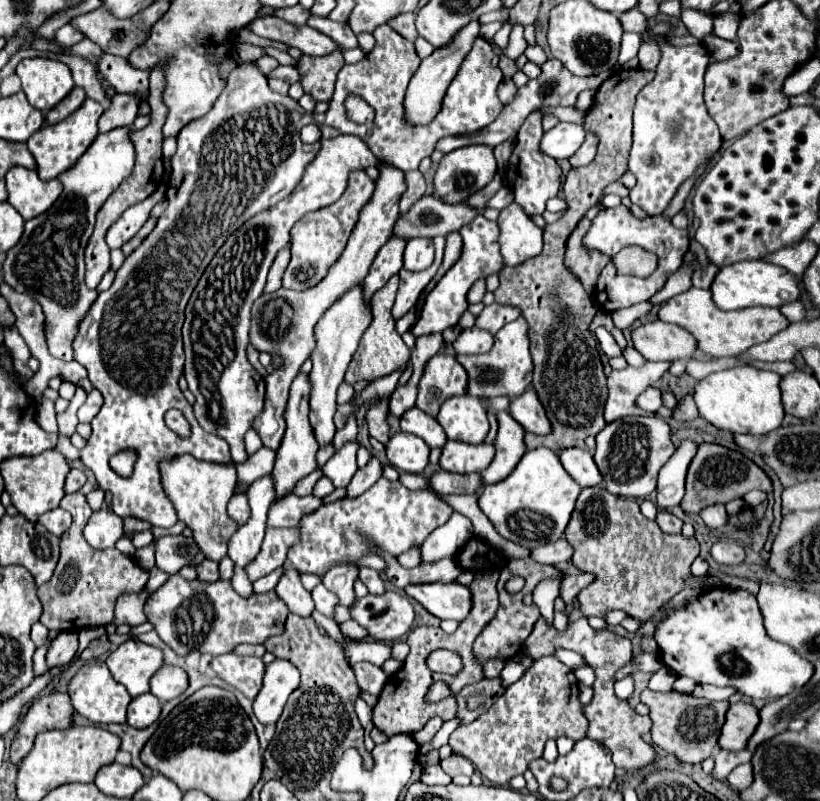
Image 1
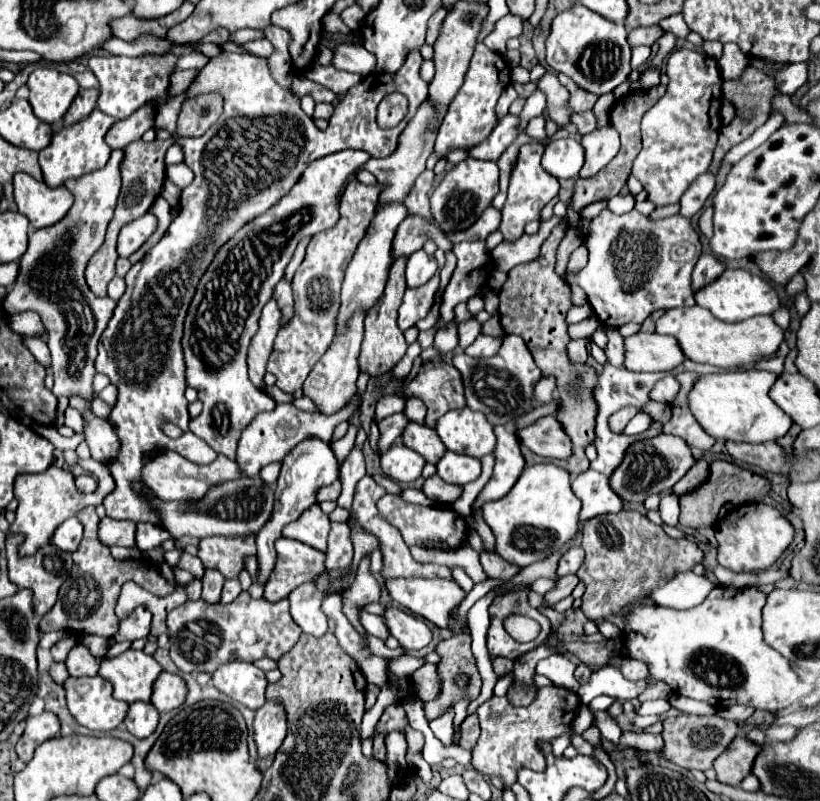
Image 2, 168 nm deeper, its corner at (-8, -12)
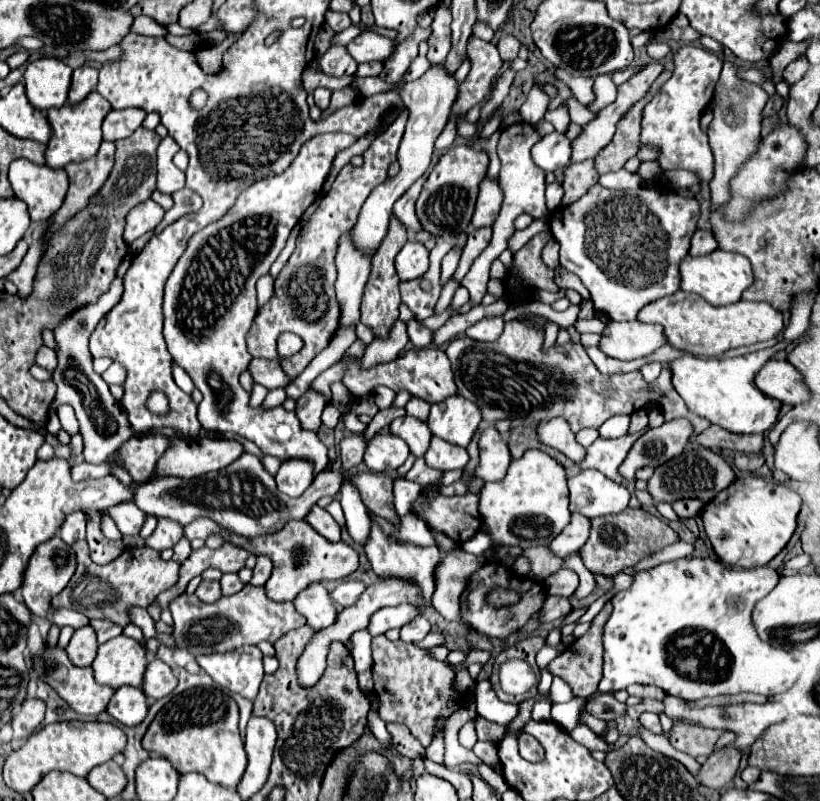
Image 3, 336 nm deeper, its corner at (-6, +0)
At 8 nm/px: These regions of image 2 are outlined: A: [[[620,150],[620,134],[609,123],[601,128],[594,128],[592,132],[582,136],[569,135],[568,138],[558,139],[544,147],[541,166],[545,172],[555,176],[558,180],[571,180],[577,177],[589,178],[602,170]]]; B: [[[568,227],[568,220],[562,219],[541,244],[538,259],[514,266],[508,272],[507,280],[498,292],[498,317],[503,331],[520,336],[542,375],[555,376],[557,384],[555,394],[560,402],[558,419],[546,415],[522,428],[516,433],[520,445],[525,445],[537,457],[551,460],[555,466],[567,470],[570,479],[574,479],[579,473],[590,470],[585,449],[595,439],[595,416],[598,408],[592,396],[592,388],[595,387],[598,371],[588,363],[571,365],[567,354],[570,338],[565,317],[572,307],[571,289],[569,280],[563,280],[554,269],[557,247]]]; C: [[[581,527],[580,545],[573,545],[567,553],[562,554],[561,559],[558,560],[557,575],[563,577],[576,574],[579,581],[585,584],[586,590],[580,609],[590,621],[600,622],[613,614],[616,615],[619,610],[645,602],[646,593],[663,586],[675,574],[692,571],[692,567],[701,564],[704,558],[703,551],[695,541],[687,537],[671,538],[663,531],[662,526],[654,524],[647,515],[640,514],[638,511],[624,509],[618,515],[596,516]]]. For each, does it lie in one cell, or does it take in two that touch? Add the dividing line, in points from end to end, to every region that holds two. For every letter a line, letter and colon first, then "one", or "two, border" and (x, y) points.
A: two, border (579, 136), (584, 159), (577, 174), (578, 176)
B: two, border (558, 419), (562, 428), (570, 437), (571, 454), (566, 458), (554, 458), (551, 460)
C: two, border (580, 544), (585, 555), (576, 573)

